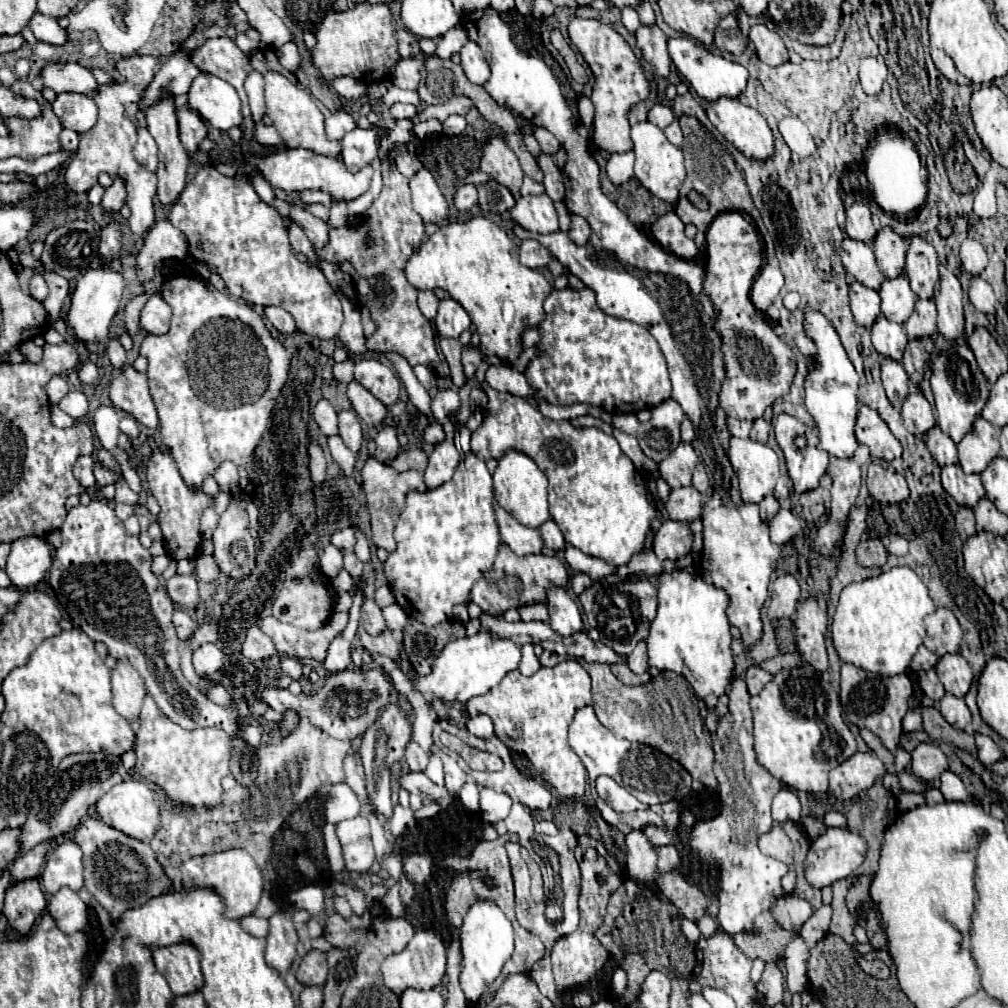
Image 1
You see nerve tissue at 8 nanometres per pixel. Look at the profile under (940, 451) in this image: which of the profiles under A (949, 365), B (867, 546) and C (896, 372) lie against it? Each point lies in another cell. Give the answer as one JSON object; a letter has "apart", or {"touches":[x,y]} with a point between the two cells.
{"A":{"touches":[946,433]},"B":"apart","C":"apart"}

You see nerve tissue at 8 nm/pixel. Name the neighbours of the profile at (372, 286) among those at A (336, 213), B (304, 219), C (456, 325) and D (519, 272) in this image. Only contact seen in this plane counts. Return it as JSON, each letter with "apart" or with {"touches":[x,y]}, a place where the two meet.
{"A":{"touches":[337,226]},"B":{"touches":[328,238]},"C":{"touches":[433,329]},"D":{"touches":[407,262]}}

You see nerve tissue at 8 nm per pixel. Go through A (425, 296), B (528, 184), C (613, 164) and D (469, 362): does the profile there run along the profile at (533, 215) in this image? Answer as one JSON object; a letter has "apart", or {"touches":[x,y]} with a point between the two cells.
{"A":"apart","B":{"touches":[533,194]},"C":"apart","D":"apart"}

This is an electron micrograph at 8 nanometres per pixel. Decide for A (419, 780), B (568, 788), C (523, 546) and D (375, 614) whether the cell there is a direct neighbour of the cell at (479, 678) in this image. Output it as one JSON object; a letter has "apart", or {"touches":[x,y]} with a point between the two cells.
{"A":"apart","B":{"touches":[493,686]},"C":"apart","D":"apart"}

